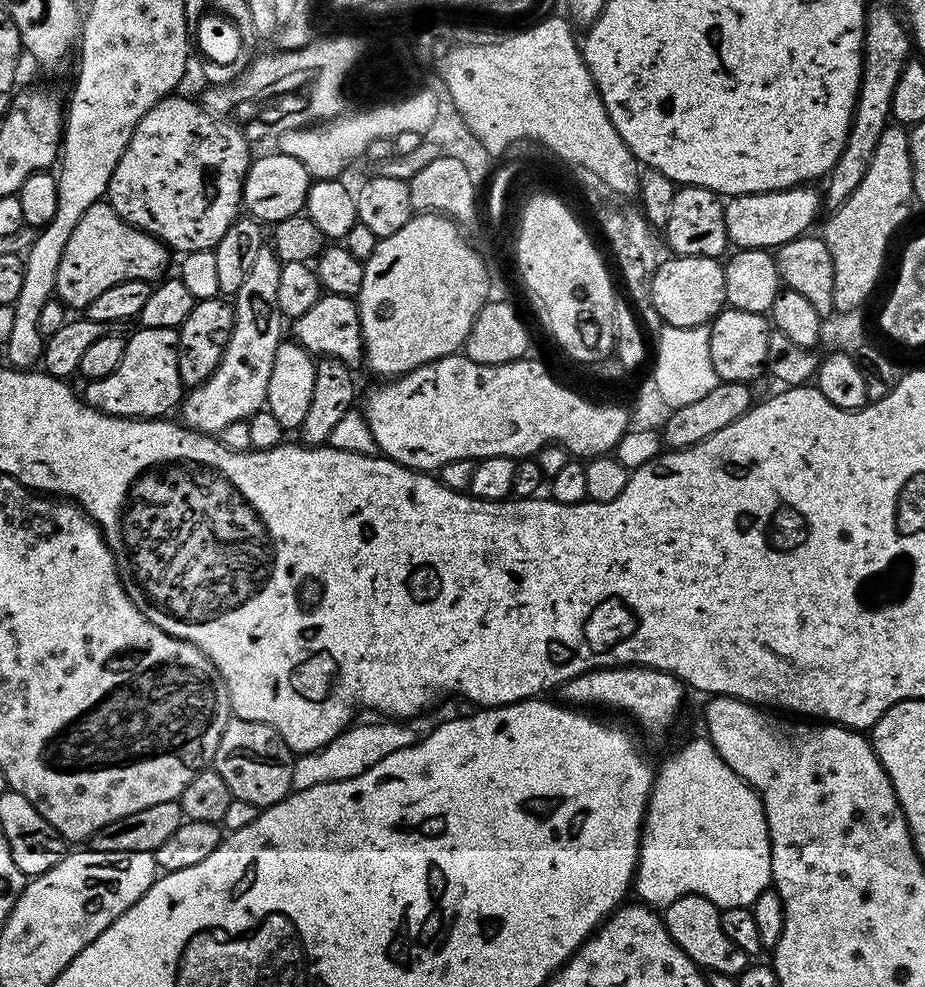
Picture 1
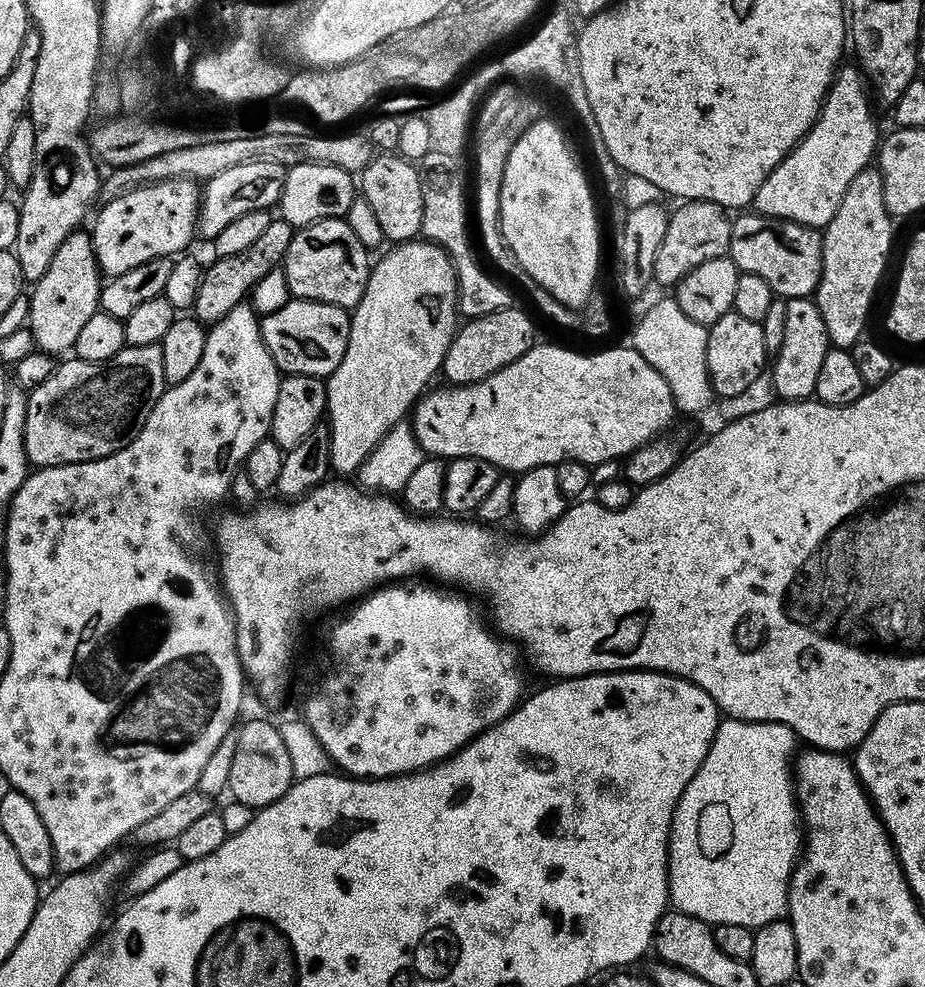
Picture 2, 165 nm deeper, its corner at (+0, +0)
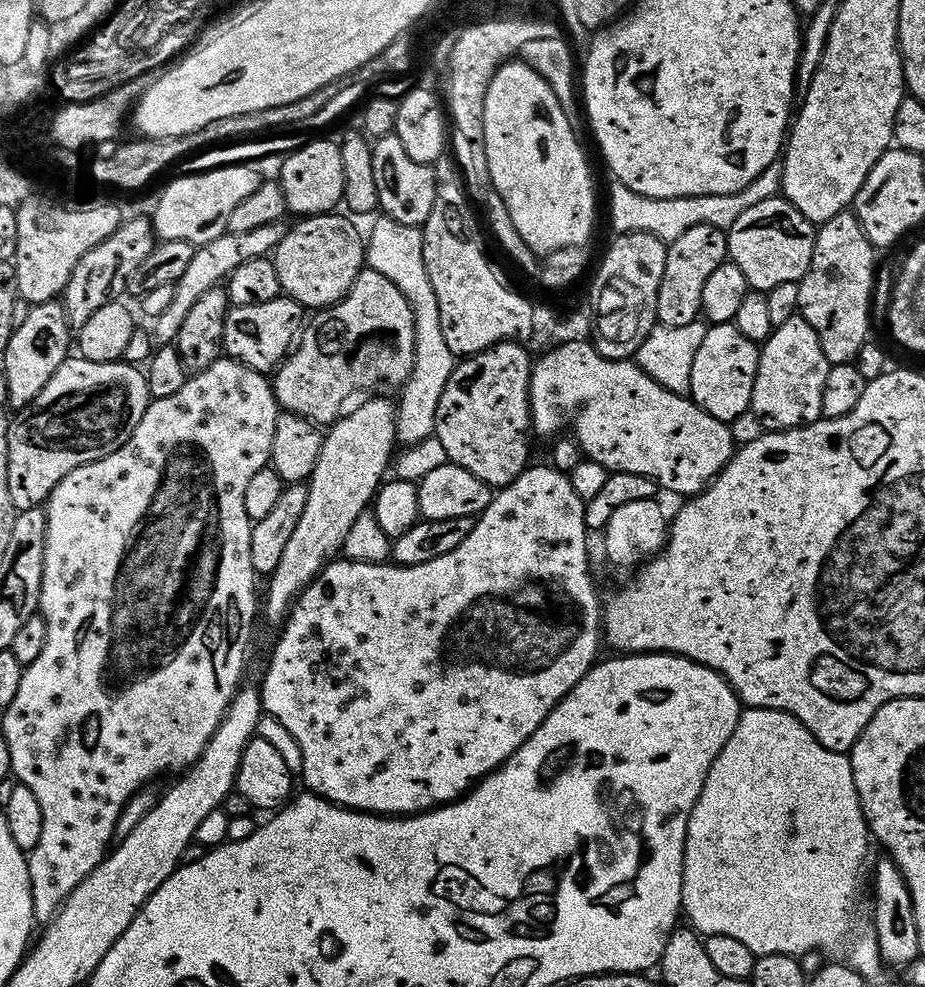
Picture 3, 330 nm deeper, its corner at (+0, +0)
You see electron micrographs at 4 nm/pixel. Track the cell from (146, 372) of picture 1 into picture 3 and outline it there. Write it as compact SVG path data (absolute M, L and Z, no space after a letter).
M79 354L69 355L68 359L62 362L62 366L58 366L58 370L54 370L54 374L50 374L50 382L46 382L46 386L42 386L42 390L38 390L36 397L25 408L19 409L15 413L14 419L9 423L8 489L10 490L10 502L13 509L41 507L54 490L54 486L58 486L58 482L62 482L62 478L66 478L66 474L70 474L70 470L74 470L86 462L94 462L98 458L102 458L106 454L110 454L114 450L121 448L130 438L130 434L134 434L138 422L142 422L142 414L146 414L149 403L148 377L137 365L128 364L123 358L111 360L110 362L90 362L85 356Z

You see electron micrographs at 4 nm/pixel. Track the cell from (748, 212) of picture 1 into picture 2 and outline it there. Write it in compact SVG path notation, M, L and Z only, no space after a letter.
M841 67L828 88L820 116L803 140L782 158L782 162L758 186L751 207L759 215L775 220L793 220L808 228L822 230L842 206L846 186L854 182L863 168L873 163L882 139L872 113L870 85L859 67Z

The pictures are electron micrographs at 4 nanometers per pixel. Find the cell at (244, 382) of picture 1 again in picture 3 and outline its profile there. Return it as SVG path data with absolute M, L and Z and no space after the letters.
M231 358L215 360L206 366L206 370L191 373L188 381L175 394L170 394L170 398L152 400L146 414L142 414L142 422L138 422L134 434L130 434L121 448L70 470L70 474L54 486L43 505L44 557L38 615L46 622L46 642L42 642L42 654L24 665L18 694L14 694L14 702L2 712L2 738L6 746L10 746L12 776L33 792L42 809L42 838L38 838L38 846L26 856L32 914L37 925L47 924L74 886L103 862L116 836L118 818L129 800L144 788L143 784L163 772L179 773L200 757L224 721L232 697L241 687L240 675L244 672L244 655L248 652L252 623L256 616L258 620L258 573L251 566L250 556L254 521L246 514L246 486L258 470L269 467L277 415L276 395L272 393L265 373Z

